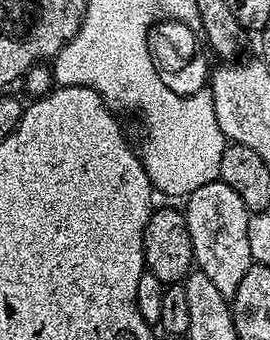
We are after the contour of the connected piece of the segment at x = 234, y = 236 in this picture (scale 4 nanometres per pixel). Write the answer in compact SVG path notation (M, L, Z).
M221 181L200 185L200 189L185 196L184 203L197 270L208 273L208 278L216 284L220 293L233 297L236 289L240 289L240 281L244 281L244 273L248 273L254 263L252 249L248 249L248 221L252 214L250 208L244 205L244 201L240 201L236 189Z

